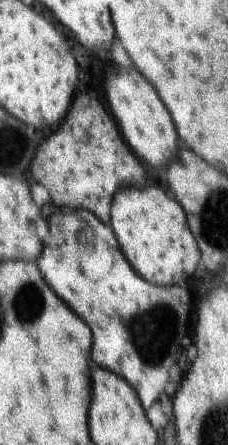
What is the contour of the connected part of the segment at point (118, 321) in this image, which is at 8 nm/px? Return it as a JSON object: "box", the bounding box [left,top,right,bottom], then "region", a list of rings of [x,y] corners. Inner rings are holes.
{"box":[36,209,190,412],"region":[[[84,209],[62,210],[50,216],[50,226],[47,236],[44,237],[44,252],[40,260],[36,260],[36,266],[42,278],[48,280],[52,290],[90,326],[92,330],[92,358],[102,368],[116,373],[125,378],[131,388],[137,393],[143,410],[148,412],[160,395],[165,392],[170,380],[170,371],[178,364],[177,356],[184,348],[188,325],[188,310],[190,310],[190,296],[186,292],[185,285],[162,286],[152,284],[144,280],[128,264],[112,227],[102,224],[95,214]],[[82,258],[96,258],[96,278],[88,278],[82,270]]]}

